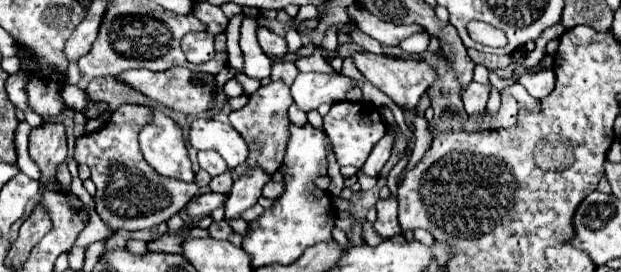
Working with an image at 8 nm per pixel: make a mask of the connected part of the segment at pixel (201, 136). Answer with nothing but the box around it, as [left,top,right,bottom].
[190,119,248,169]

